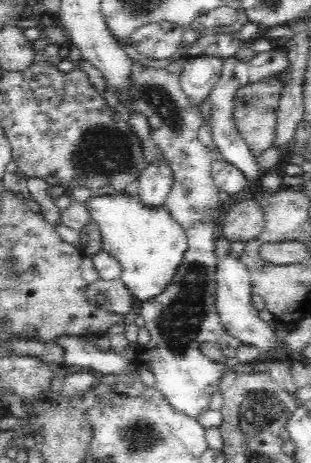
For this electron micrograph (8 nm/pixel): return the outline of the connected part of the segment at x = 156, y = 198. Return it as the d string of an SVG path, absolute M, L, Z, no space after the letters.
M158 157L152 163L145 163L139 175L137 195L149 205L165 203L173 184L173 171L167 159Z

